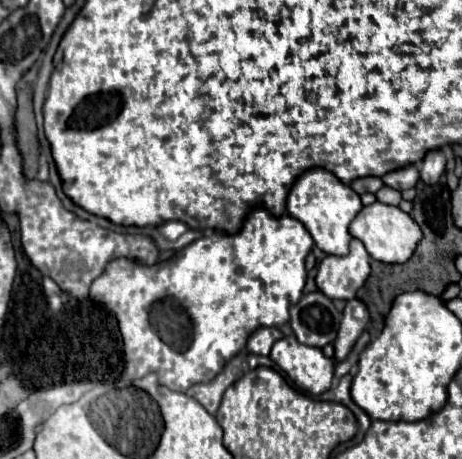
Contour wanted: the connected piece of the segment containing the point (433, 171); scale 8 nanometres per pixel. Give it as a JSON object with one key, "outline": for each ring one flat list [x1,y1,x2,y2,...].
{"outline":[[430,151,426,153,424,161,418,165,418,171,420,171,420,179,426,183,426,185,436,185,444,173,444,165,446,165,446,159,442,155,442,151]]}

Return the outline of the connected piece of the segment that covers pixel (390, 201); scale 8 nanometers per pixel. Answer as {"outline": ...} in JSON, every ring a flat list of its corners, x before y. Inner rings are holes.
{"outline":[[382,187,378,193,376,193,376,199,380,203,386,203,386,205,398,205,402,201,402,195,400,191,396,189,390,189,390,187]]}

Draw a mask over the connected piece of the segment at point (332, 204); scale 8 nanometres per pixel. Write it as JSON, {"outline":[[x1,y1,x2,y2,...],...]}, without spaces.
{"outline":[[308,169,294,183,288,195,286,209,290,217,298,219,308,229,318,249,322,249,326,255,346,255,348,243,352,239,348,233,348,225,362,209,362,203,360,197,348,185,342,185,342,181,338,181,338,177,334,177,330,171]]}

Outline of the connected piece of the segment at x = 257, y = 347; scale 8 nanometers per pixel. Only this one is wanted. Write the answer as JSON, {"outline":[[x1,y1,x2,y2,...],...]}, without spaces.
{"outline":[[262,327,262,329,254,331,252,337,248,339,246,351,248,353,256,353,256,355,268,355,276,339,282,339,282,333,276,327,270,327,270,329]]}

